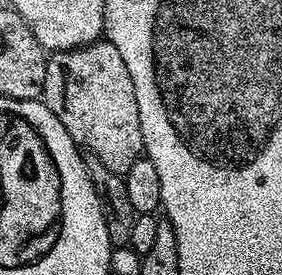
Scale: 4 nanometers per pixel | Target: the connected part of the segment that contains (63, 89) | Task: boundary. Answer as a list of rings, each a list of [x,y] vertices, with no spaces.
[[[96,41],[72,51],[54,52],[47,60],[41,102],[65,125],[75,146],[97,157],[105,169],[127,175],[144,154],[133,77],[112,43]]]

